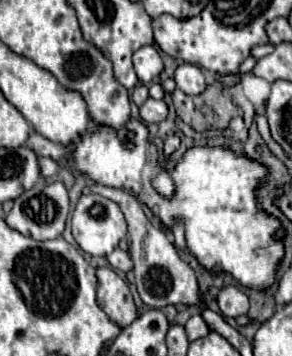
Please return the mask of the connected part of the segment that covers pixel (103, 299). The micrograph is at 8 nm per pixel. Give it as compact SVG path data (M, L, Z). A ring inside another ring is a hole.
M98 267L98 305L120 327L130 325L136 319L136 305L130 295L128 283L110 267Z

